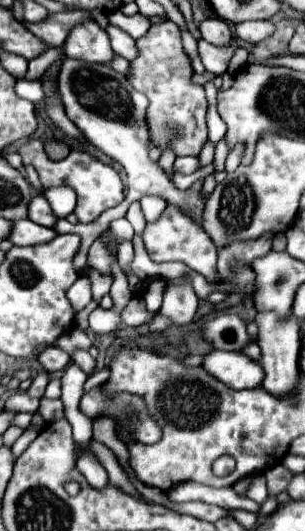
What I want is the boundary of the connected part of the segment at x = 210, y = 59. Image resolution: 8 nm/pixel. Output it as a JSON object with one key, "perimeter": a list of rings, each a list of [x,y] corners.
{"perimeter":[[[204,39],[198,43],[198,51],[200,51],[202,63],[204,63],[206,71],[210,71],[214,75],[226,73],[228,63],[230,63],[230,55],[234,55],[236,49],[238,49],[236,39],[232,39],[226,47],[214,47],[212,43],[206,43]]]}

